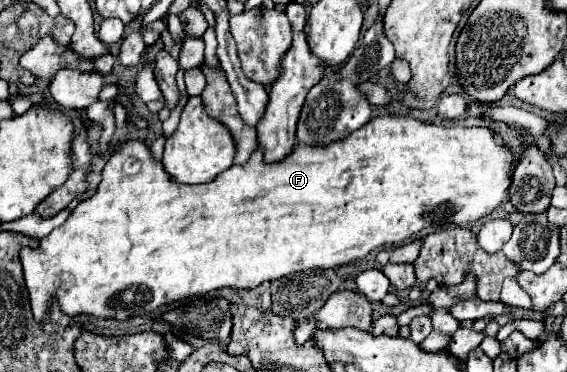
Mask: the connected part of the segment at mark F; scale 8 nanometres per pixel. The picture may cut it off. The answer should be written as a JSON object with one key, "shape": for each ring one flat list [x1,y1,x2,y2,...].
{"shape":[[374,117,364,127,356,129,348,139,342,139,340,143,330,143,330,147,294,147,292,155,288,159,282,159,280,163,264,163,264,151,260,147,254,151,252,159,244,165,232,165,224,173,220,173,212,183,204,183,200,187,180,187,180,183,172,183,168,175,164,175,164,165,160,159,152,157,150,147,142,139,128,139,122,143,108,163,102,169,102,181,98,185,98,191,80,203,68,217,64,225,54,229,48,237,40,239,38,251,24,247,20,253,20,261,24,265,24,279,30,293,30,303,34,317,38,321,46,319,46,311,52,303,52,299,58,301,60,309,68,317,76,315,92,315,102,319,128,319,134,315,142,315,148,311,154,311,160,305,186,299,190,295,204,295,214,289,222,287,236,287,236,289,254,289,264,281,280,279,288,273,302,271,302,269,314,269,314,267,338,267,356,259,366,257,372,249,382,245,394,245,402,243,404,239,412,237,414,233,422,231,424,227,446,227,446,225,472,225,480,217,492,213,500,201,506,197,506,191,510,187,510,173,514,169,514,155,512,151,498,143,494,133,486,127,442,127,432,123,422,123,414,117]]}

